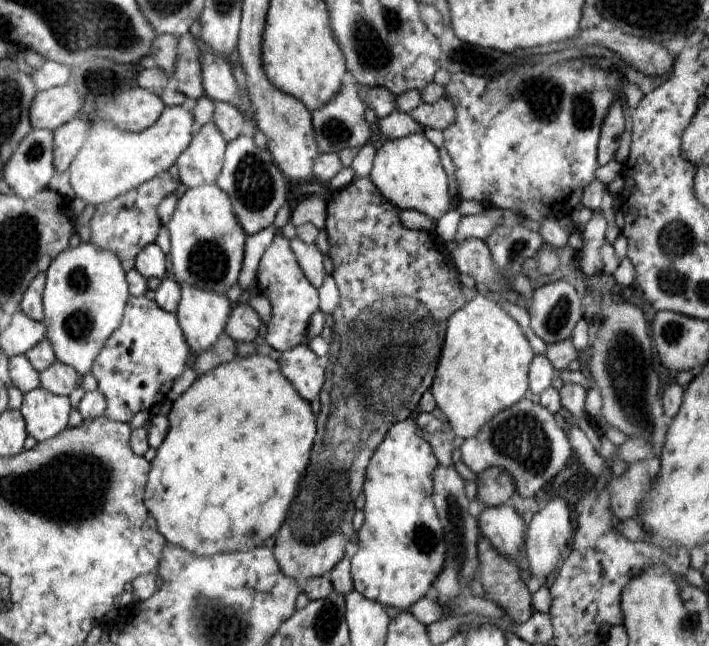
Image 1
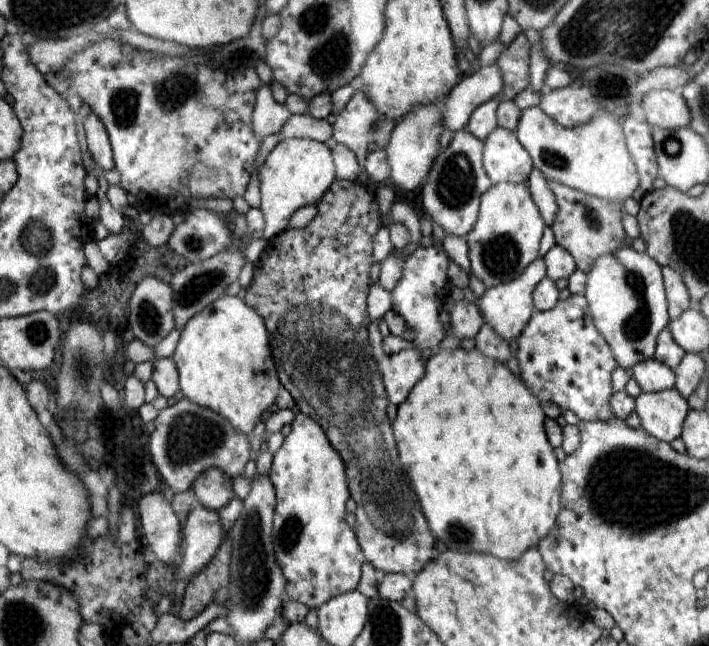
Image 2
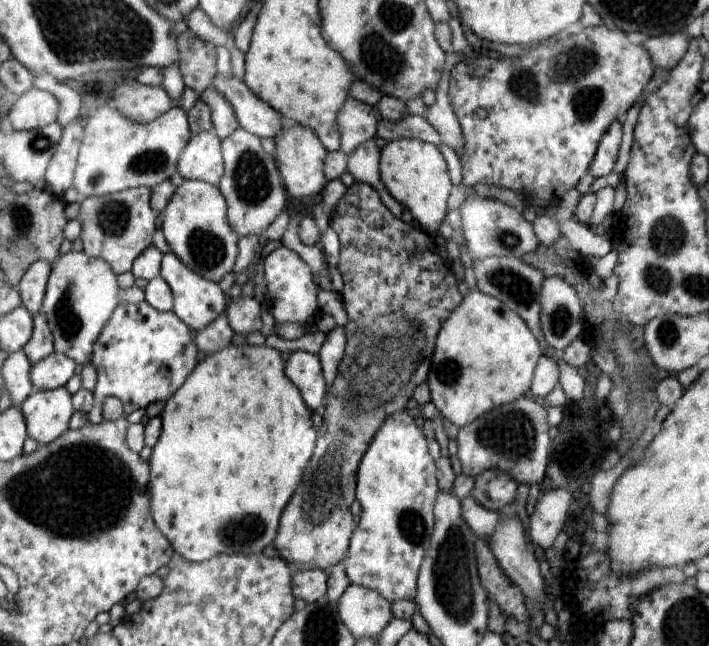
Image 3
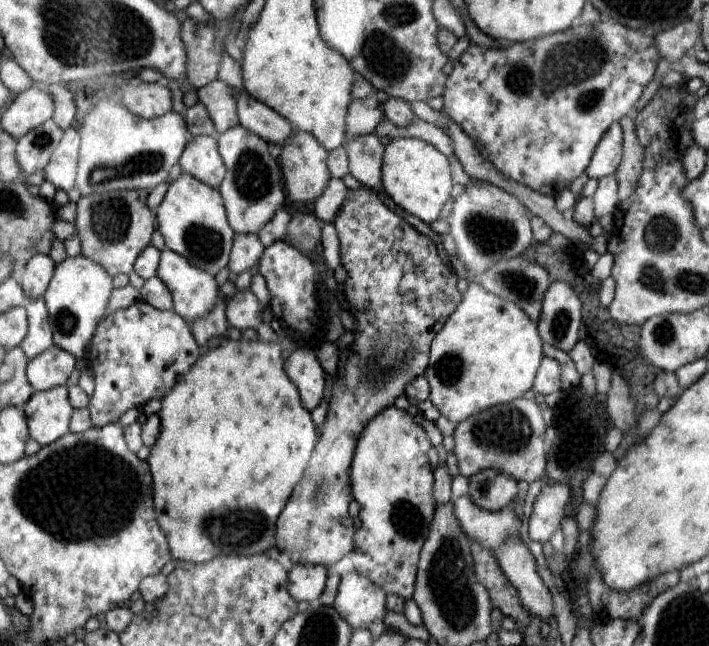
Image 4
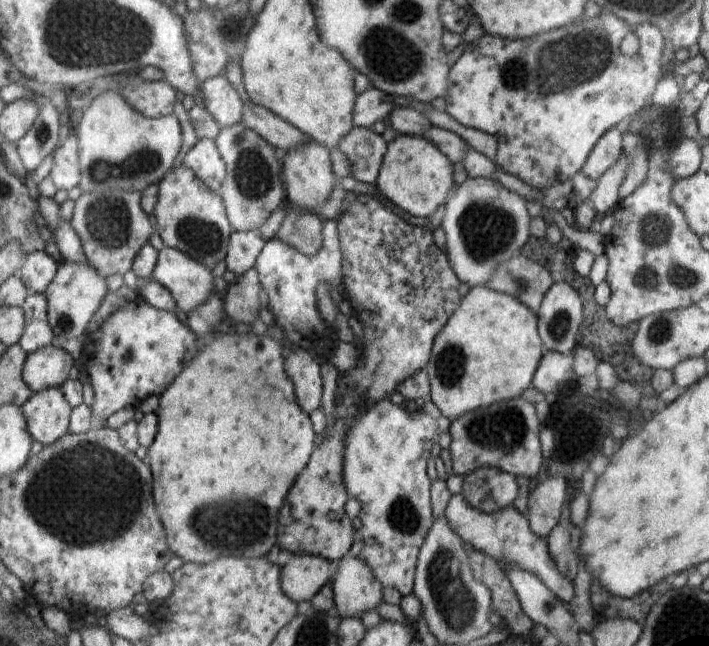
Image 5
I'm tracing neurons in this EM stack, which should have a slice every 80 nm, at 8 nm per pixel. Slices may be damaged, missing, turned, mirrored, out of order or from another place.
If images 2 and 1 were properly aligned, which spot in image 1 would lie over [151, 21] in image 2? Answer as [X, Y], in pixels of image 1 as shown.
[557, 21]

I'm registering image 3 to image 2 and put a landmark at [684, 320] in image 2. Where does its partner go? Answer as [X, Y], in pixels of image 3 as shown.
[24, 320]

